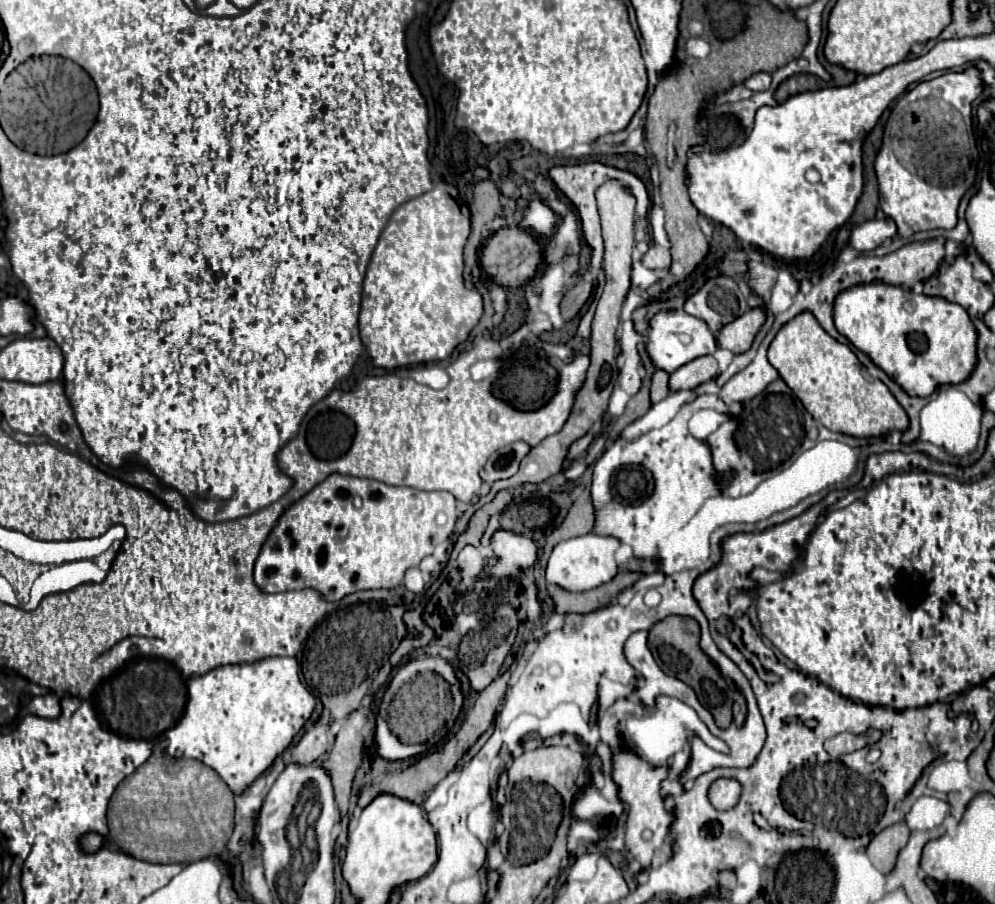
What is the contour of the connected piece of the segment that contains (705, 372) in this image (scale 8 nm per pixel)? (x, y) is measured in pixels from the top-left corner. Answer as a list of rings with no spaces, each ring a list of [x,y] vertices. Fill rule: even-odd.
[[[699,356],[687,362],[685,366],[677,368],[669,378],[669,386],[673,392],[685,390],[685,388],[697,388],[699,384],[715,378],[717,372],[719,372],[717,360],[713,356]]]

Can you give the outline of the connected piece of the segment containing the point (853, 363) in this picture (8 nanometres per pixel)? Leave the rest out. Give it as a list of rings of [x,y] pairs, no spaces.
[[[799,314],[787,322],[771,342],[767,358],[805,410],[833,432],[869,438],[909,428],[909,418],[879,378],[881,372],[873,364],[863,366],[849,346],[837,342],[819,326],[813,314]]]

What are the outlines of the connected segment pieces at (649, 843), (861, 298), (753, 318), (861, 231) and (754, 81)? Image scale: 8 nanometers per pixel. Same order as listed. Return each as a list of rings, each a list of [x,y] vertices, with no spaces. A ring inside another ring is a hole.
[[[621,750],[617,754],[613,754],[613,780],[619,784],[619,796],[625,802],[625,810],[627,810],[627,834],[625,834],[625,844],[629,848],[629,852],[633,854],[633,858],[649,868],[651,866],[651,858],[655,854],[657,848],[663,846],[673,822],[675,822],[675,814],[671,810],[665,810],[663,804],[663,796],[659,792],[659,780],[657,780],[657,770],[651,770],[651,764],[645,762],[641,756],[637,756],[631,750]],[[643,830],[651,830],[653,838],[651,840],[643,840],[641,832]]]
[[[883,282],[841,292],[833,306],[837,330],[865,352],[909,396],[931,396],[937,386],[965,382],[977,366],[977,330],[969,314],[953,302],[905,292]]]
[[[749,308],[743,316],[735,318],[729,326],[725,326],[719,332],[717,342],[721,348],[741,354],[741,352],[749,350],[753,338],[757,336],[757,332],[761,330],[763,324],[765,324],[765,310],[763,308]]]
[[[883,218],[883,220],[865,222],[857,228],[853,228],[849,244],[859,252],[869,252],[869,250],[875,250],[877,246],[881,246],[885,240],[895,238],[895,236],[897,236],[895,222],[891,218]]]
[[[757,72],[757,74],[753,74],[751,78],[747,78],[743,84],[745,84],[747,88],[751,88],[753,92],[767,90],[769,84],[771,84],[771,74],[767,74],[767,72]]]

